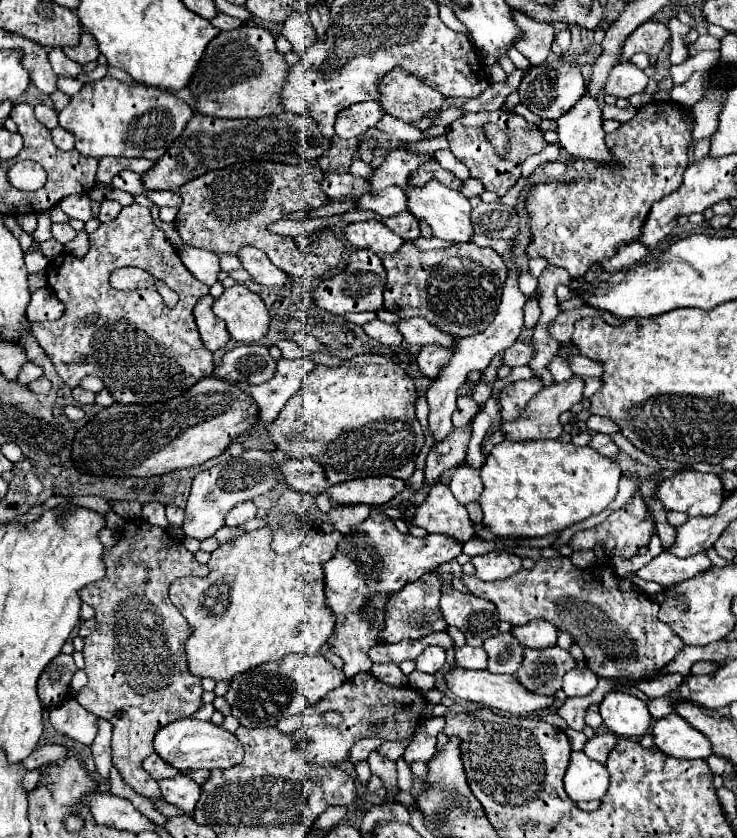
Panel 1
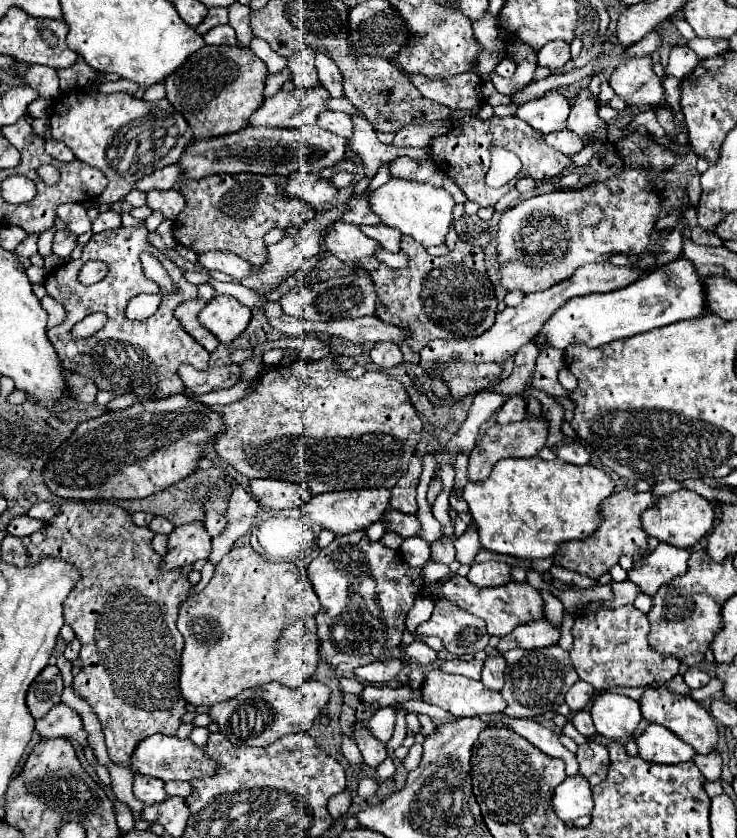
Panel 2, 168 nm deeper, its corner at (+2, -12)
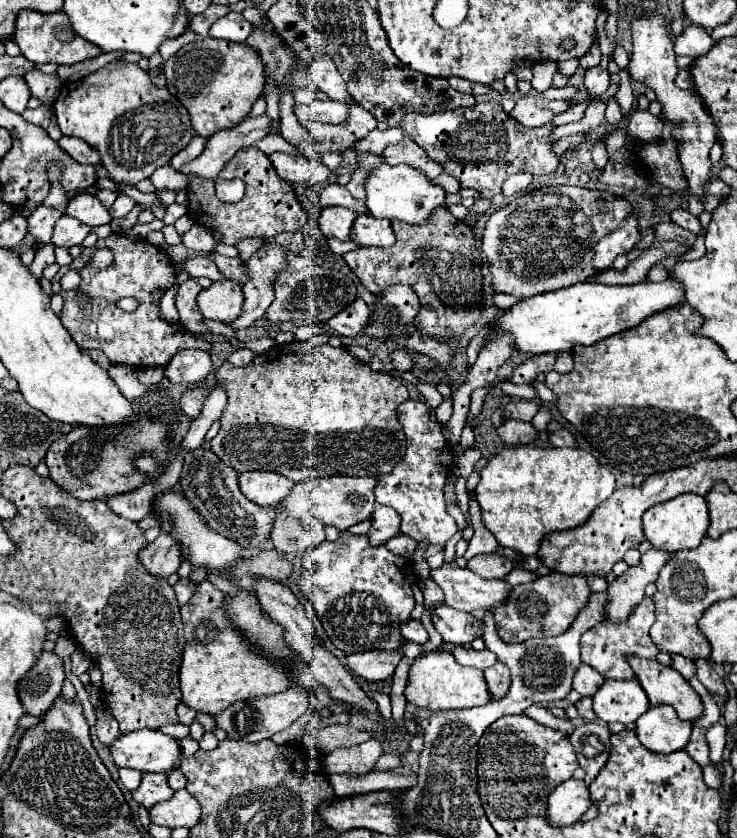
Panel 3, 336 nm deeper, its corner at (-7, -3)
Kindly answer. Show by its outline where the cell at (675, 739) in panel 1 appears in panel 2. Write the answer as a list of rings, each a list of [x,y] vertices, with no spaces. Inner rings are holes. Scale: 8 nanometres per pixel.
[[[649,724],[635,742],[639,756],[655,764],[681,764],[695,756],[695,750],[689,744],[659,724]]]

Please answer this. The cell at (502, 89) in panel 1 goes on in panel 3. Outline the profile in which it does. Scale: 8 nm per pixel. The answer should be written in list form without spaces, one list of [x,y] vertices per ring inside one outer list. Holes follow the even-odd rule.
[[[400,127],[386,129],[386,131],[374,129],[374,131],[370,131],[370,135],[366,135],[366,139],[362,139],[362,143],[356,143],[354,149],[356,151],[370,151],[370,153],[378,153],[380,155],[386,145],[398,143],[402,137],[406,137],[406,131],[400,129]]]

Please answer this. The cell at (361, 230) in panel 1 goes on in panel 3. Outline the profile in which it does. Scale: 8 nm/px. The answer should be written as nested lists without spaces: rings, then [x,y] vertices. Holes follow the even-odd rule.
[[[326,207],[318,219],[318,227],[326,237],[348,241],[354,219],[354,211],[346,211],[344,207]]]

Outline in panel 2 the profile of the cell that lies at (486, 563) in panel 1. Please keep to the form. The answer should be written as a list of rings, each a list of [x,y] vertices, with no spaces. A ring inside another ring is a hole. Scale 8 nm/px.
[[[483,562],[483,564],[471,564],[471,572],[467,574],[469,582],[479,588],[489,586],[503,586],[511,582],[511,568],[505,562]]]

